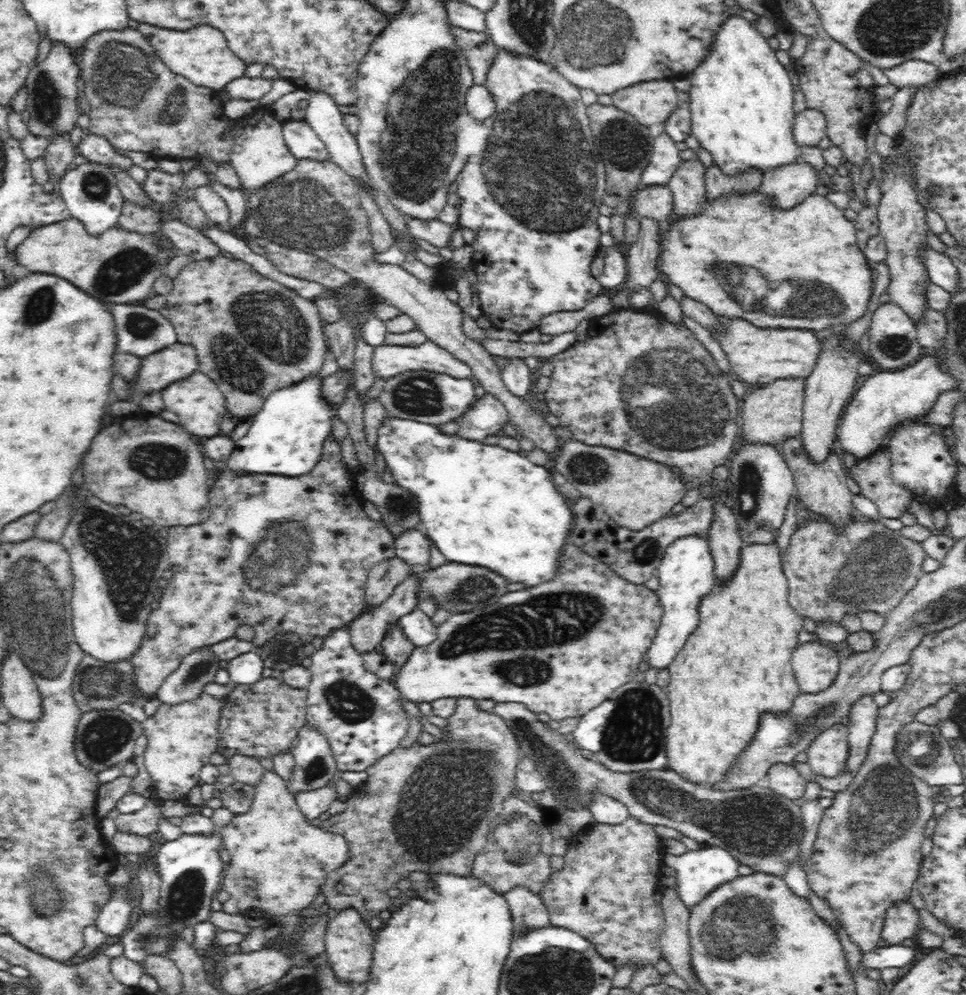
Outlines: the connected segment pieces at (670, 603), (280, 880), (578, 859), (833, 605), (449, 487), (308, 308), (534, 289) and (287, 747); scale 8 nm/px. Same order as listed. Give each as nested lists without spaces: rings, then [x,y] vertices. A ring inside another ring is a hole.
[[[708,535],[676,539],[664,553],[657,569],[659,588],[656,596],[663,613],[656,637],[647,654],[652,666],[664,668],[672,664],[672,660],[688,641],[688,636],[696,630],[696,624],[700,620],[697,608],[701,599],[715,585],[715,564],[708,546]]]
[[[265,772],[263,780],[255,787],[255,797],[250,810],[244,814],[235,814],[231,821],[224,826],[217,827],[217,834],[221,836],[223,848],[226,849],[227,859],[222,869],[222,880],[219,884],[228,893],[228,899],[223,903],[222,911],[244,915],[250,912],[263,912],[270,916],[270,924],[280,924],[279,933],[274,942],[268,944],[288,957],[294,956],[294,943],[301,943],[300,936],[311,931],[314,926],[307,922],[302,911],[314,902],[314,898],[325,884],[328,876],[340,865],[346,864],[350,858],[348,843],[343,836],[328,832],[314,824],[313,820],[299,809],[295,798],[276,773]]]
[[[632,816],[620,824],[594,822],[584,832],[570,836],[562,868],[549,874],[540,892],[548,907],[551,925],[570,929],[594,943],[599,954],[610,960],[616,969],[631,962],[637,972],[658,964],[663,959],[659,938],[665,928],[663,908],[656,901],[656,893],[661,890],[661,869],[664,868],[665,852],[661,839],[654,831],[654,825]]]
[[[812,516],[792,530],[790,545],[781,557],[788,583],[787,599],[800,616],[809,616],[814,622],[832,619],[844,626],[844,618],[860,618],[860,614],[880,614],[880,618],[888,618],[904,594],[910,593],[925,574],[925,557],[923,542],[902,537],[897,530],[888,529],[888,522],[880,522],[880,518],[852,517],[843,529],[836,529],[830,518]]]
[[[396,418],[390,422],[386,422],[380,430],[378,430],[378,448],[384,455],[385,462],[392,469],[396,475],[395,485],[400,485],[401,488],[412,492],[413,496],[418,498],[419,509],[417,514],[420,516],[423,531],[426,536],[430,536],[440,552],[444,554],[448,562],[457,562],[462,565],[482,566],[487,567],[488,570],[495,571],[496,574],[503,575],[507,582],[514,582],[514,584],[524,584],[528,588],[538,586],[546,580],[550,580],[556,575],[559,567],[559,556],[561,555],[561,548],[569,544],[569,533],[573,530],[573,512],[570,508],[570,501],[561,493],[558,486],[552,479],[551,472],[546,472],[543,466],[534,466],[526,459],[526,456],[520,456],[519,453],[510,451],[500,446],[486,446],[480,444],[476,440],[468,440],[461,438],[452,438],[452,436],[444,436],[438,434],[438,430],[432,425],[427,425],[421,422],[413,421],[412,419]]]
[[[222,255],[216,258],[190,260],[181,271],[180,276],[173,278],[173,289],[165,296],[165,307],[168,309],[168,321],[174,327],[177,334],[177,341],[184,344],[192,344],[198,354],[198,362],[200,366],[198,370],[208,374],[224,392],[226,396],[227,410],[233,415],[241,418],[252,418],[262,408],[263,402],[274,393],[275,390],[284,389],[287,386],[294,385],[295,382],[302,381],[320,371],[324,364],[324,354],[326,354],[327,339],[323,334],[323,321],[318,318],[318,310],[314,303],[302,296],[298,296],[291,287],[286,287],[282,283],[276,282],[274,279],[268,278],[266,275],[260,274],[250,264],[243,262],[242,259],[228,259]]]
[[[500,49],[496,54],[496,58],[493,59],[492,66],[489,67],[485,84],[489,92],[492,93],[493,102],[496,104],[496,112],[493,116],[488,117],[490,128],[488,128],[488,144],[486,144],[484,154],[470,156],[455,180],[458,182],[456,194],[458,194],[459,199],[457,209],[460,218],[457,225],[461,228],[472,229],[477,233],[477,241],[472,244],[475,253],[471,266],[477,274],[477,282],[480,286],[482,314],[497,329],[530,330],[549,314],[581,310],[596,296],[606,292],[598,277],[591,271],[591,264],[601,248],[600,237],[602,232],[598,227],[596,217],[601,215],[599,211],[606,194],[608,173],[605,171],[605,164],[595,147],[589,118],[585,111],[587,106],[581,101],[580,88],[562,77],[551,64],[540,62],[539,59],[532,58],[531,55],[520,55],[519,53]],[[492,136],[500,140],[500,144],[502,144],[500,148],[492,148],[494,146],[494,140],[490,140]]]
[[[270,677],[254,684],[238,684],[224,700],[218,726],[217,752],[227,761],[234,754],[273,760],[276,754],[292,751],[296,746],[298,727],[306,724],[306,689],[291,688]]]

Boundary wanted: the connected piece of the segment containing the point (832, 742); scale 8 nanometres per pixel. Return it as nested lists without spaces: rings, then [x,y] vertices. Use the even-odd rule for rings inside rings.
[[[843,724],[825,728],[807,748],[807,763],[814,775],[836,777],[846,771],[849,744],[848,729]]]

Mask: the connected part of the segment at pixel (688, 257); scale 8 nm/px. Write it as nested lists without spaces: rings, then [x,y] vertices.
[[[758,192],[730,194],[709,202],[712,204],[706,206],[706,214],[702,210],[702,214],[680,218],[682,222],[674,224],[662,242],[661,276],[681,288],[686,297],[708,306],[720,317],[742,317],[758,327],[770,329],[822,332],[828,326],[850,324],[868,312],[874,293],[874,270],[858,247],[854,224],[832,202],[819,195],[809,195],[796,207],[781,209],[773,206],[773,202],[770,206],[764,204],[763,195]]]

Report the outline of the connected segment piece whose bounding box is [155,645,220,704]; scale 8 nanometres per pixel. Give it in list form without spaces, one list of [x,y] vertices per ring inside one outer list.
[[[204,646],[184,657],[179,668],[155,692],[158,701],[162,704],[184,703],[204,694],[205,687],[215,682],[216,672],[220,669],[220,660],[213,646]]]

